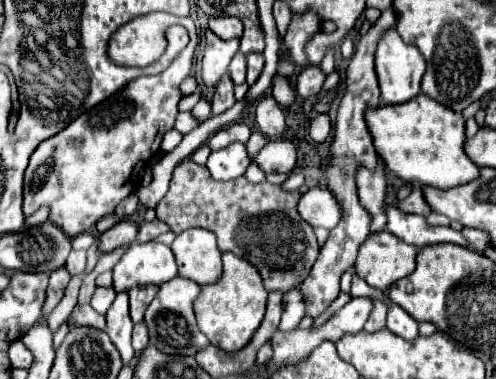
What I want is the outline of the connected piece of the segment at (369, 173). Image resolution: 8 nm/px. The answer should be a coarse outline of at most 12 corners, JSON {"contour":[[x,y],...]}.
{"contour":[[386,168],[356,170],[370,232],[386,228]]}

